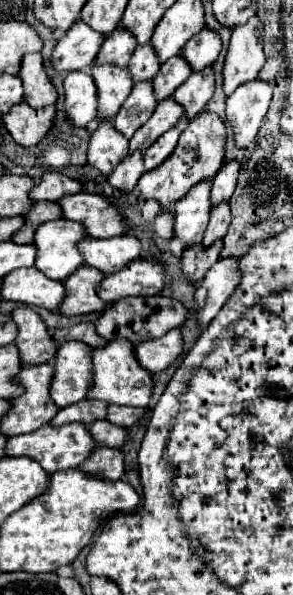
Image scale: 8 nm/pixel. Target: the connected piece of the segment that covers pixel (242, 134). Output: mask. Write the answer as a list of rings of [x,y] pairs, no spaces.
[[[253,79],[245,85],[239,85],[227,97],[227,121],[233,127],[237,147],[247,147],[255,139],[271,97],[271,83],[261,79]]]

